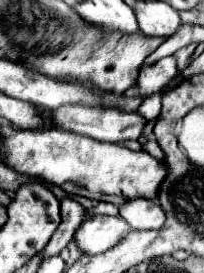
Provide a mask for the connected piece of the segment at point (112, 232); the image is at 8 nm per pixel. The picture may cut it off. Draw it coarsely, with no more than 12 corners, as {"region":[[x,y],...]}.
{"region":[[121,216],[81,222],[73,240],[97,256],[119,244],[129,230]]}

